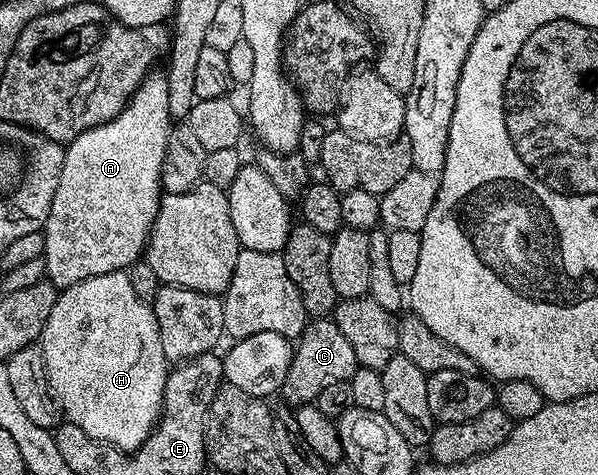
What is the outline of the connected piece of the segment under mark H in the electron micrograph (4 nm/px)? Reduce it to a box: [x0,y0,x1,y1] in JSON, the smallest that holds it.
[38,270,170,451]

